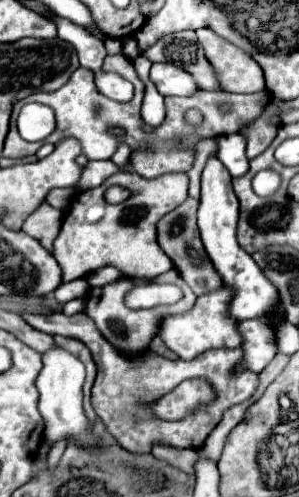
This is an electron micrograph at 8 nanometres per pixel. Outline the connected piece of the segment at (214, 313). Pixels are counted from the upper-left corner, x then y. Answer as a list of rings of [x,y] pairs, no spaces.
[[[220,287],[210,295],[202,295],[196,299],[194,307],[184,315],[166,317],[160,325],[160,339],[180,357],[180,359],[194,359],[196,355],[218,349],[218,347],[240,347],[240,335],[236,333],[236,321],[228,319],[228,303],[230,303],[230,289]]]

